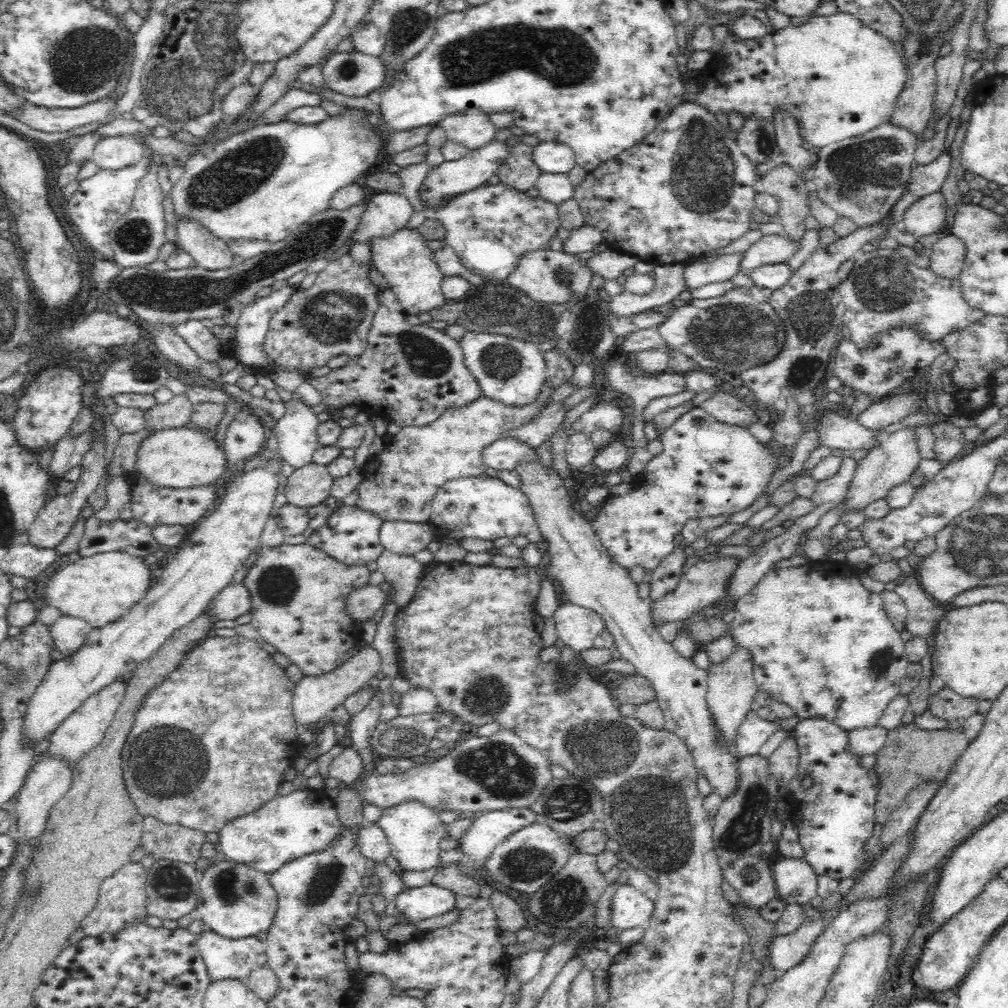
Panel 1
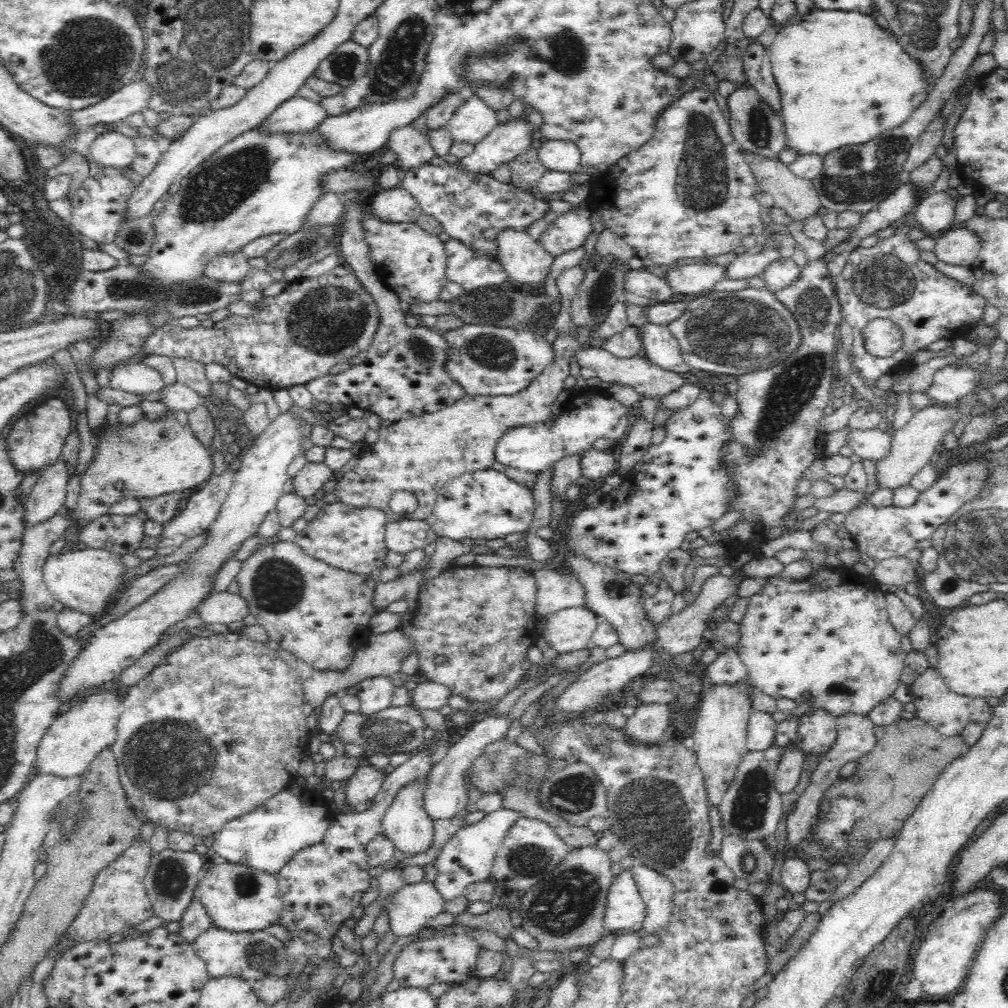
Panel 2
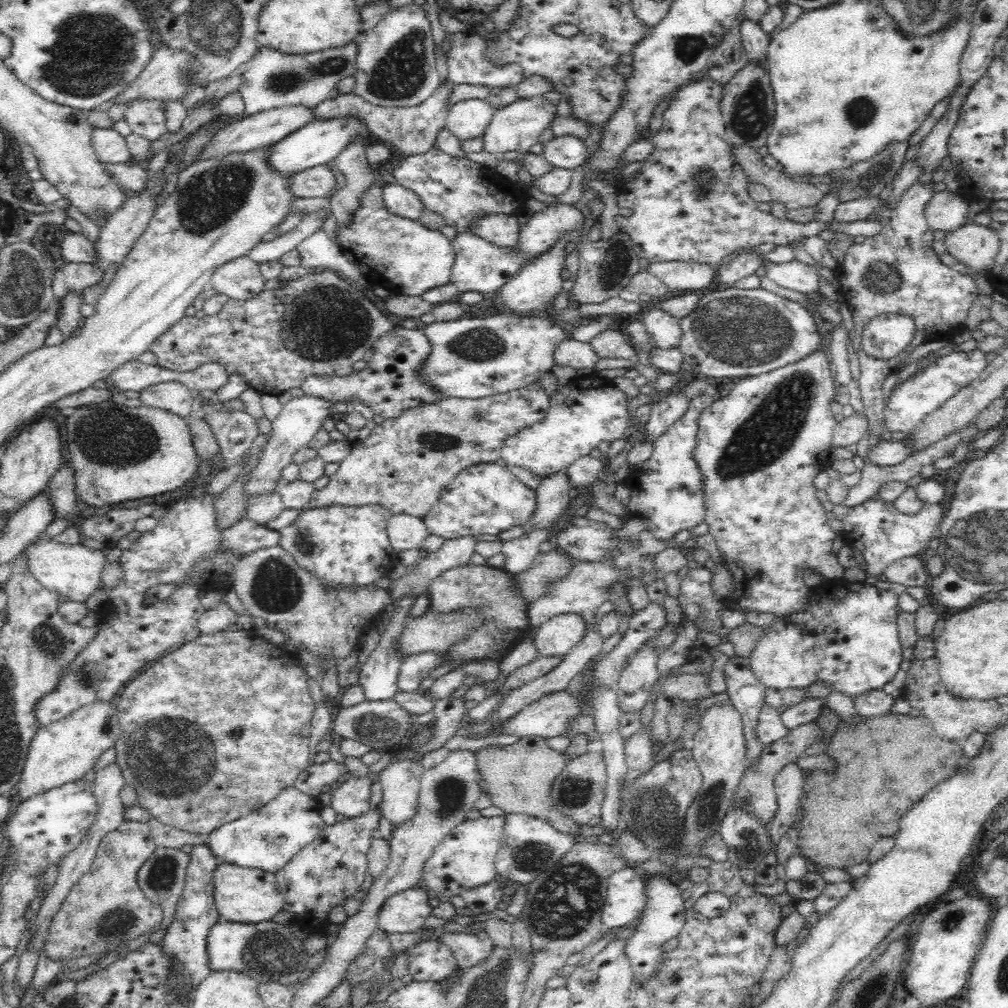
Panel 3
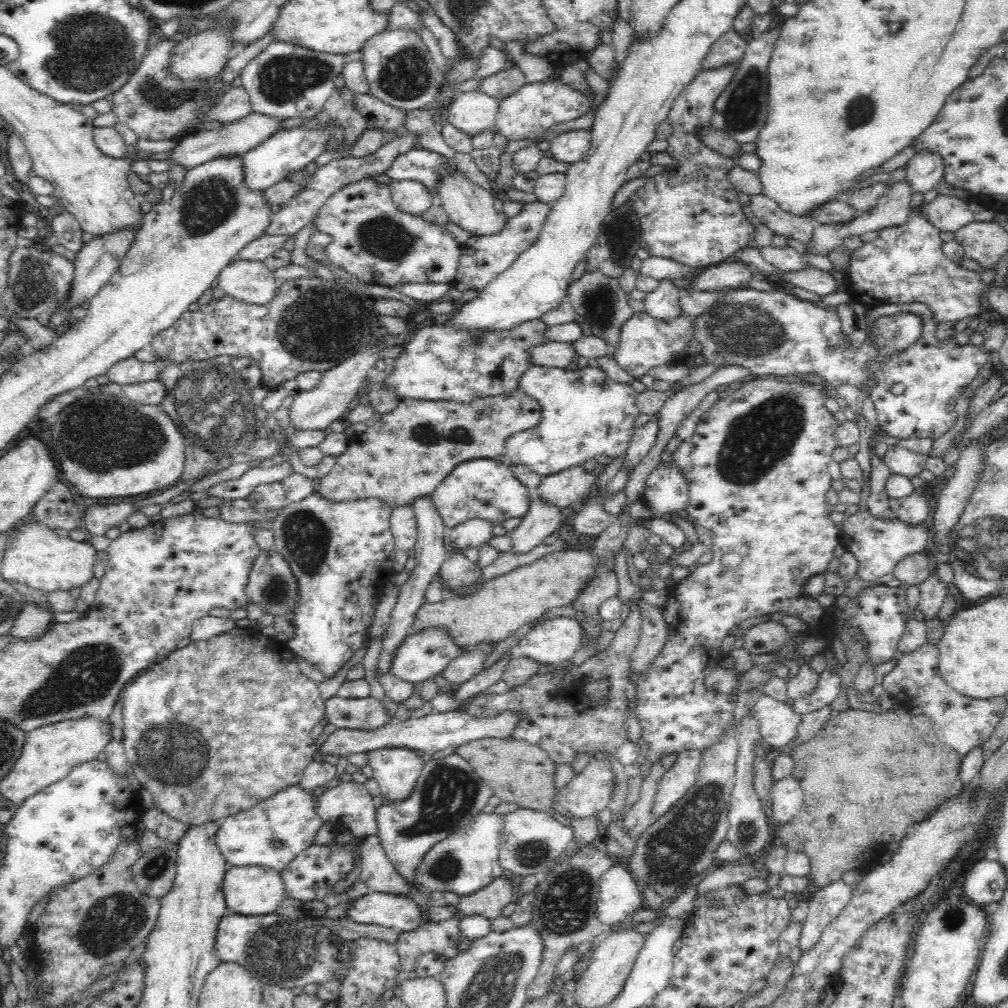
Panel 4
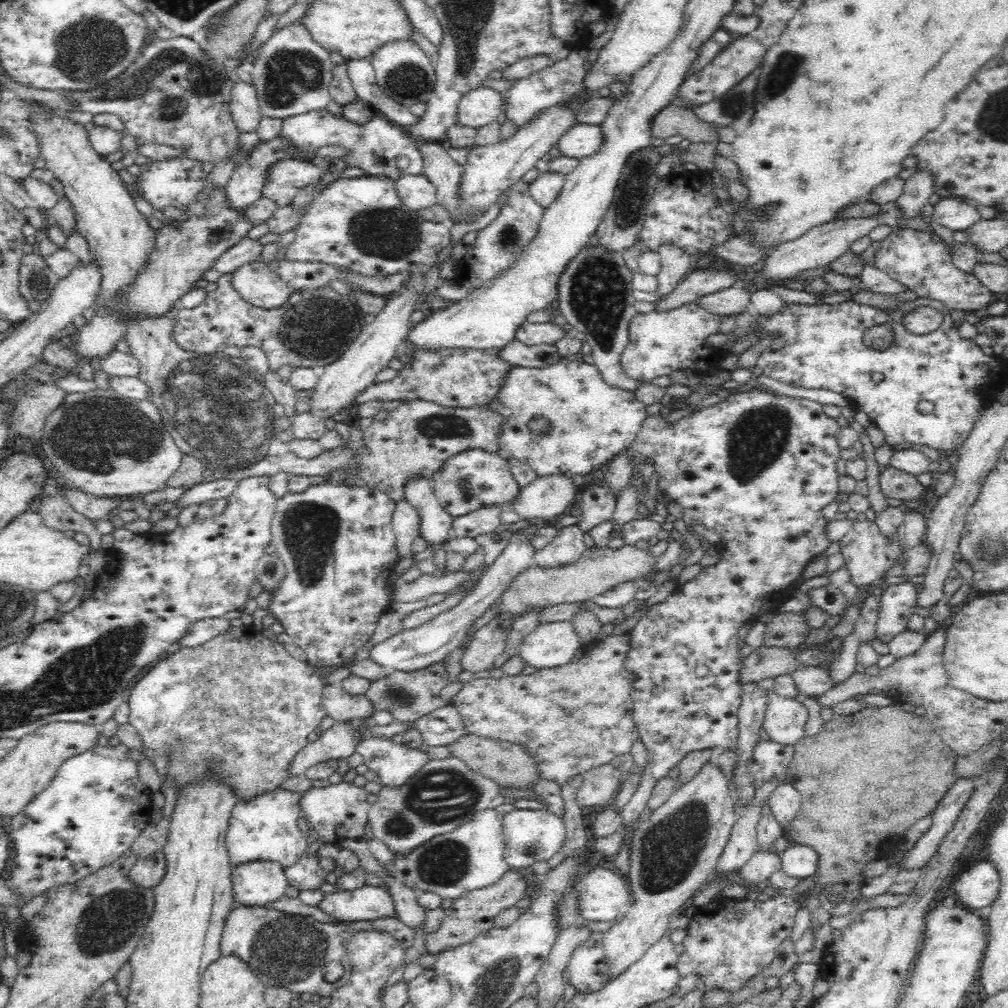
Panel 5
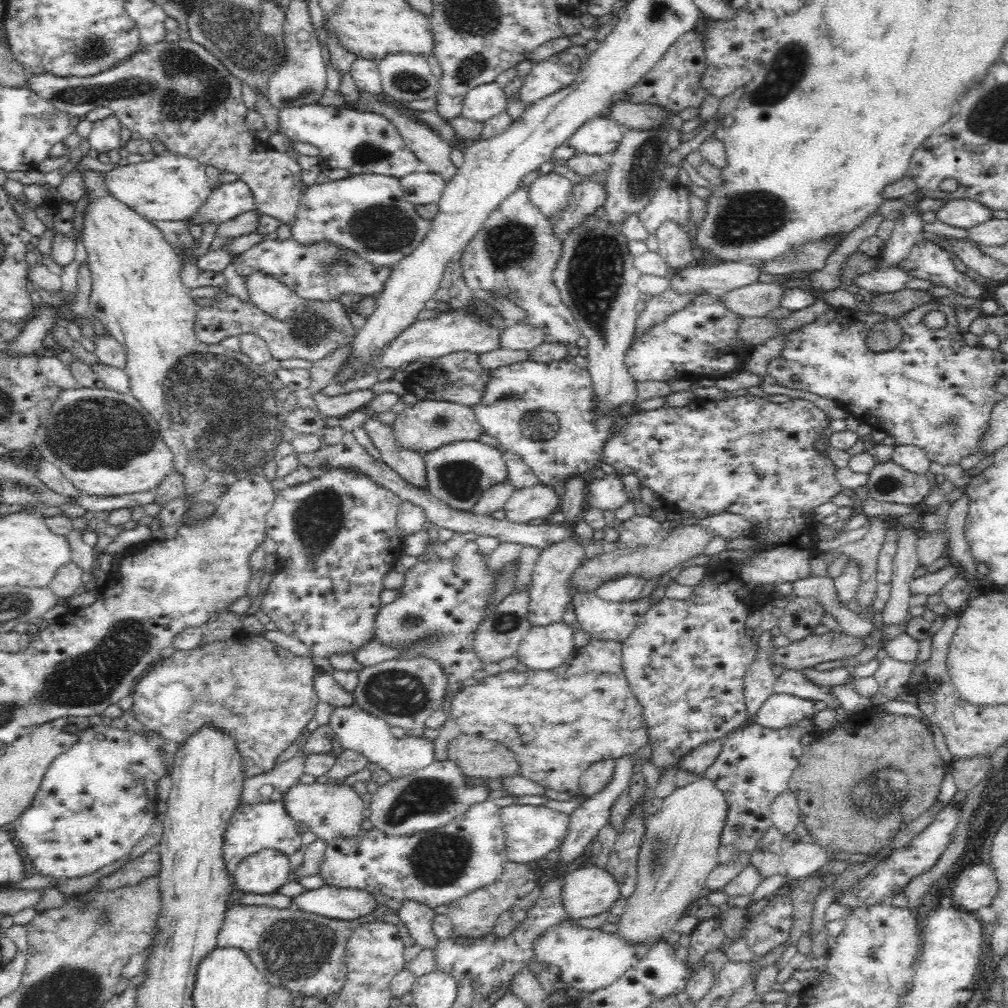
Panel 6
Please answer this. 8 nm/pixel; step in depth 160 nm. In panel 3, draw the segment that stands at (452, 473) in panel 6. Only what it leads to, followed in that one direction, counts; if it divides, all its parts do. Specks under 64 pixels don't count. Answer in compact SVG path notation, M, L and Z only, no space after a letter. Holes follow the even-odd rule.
M482 462L462 469L444 488L438 502L422 517L429 534L445 540L466 534L500 534L530 520L536 508L536 491L520 482L506 467Z

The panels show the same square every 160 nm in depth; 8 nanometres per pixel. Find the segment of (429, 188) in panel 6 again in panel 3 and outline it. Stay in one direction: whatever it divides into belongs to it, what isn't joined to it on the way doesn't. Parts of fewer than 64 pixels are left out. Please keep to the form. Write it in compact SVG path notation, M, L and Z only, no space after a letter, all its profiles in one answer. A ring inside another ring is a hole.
M383 183L383 198L386 209L403 218L419 221L421 213L426 209L418 194L397 183Z

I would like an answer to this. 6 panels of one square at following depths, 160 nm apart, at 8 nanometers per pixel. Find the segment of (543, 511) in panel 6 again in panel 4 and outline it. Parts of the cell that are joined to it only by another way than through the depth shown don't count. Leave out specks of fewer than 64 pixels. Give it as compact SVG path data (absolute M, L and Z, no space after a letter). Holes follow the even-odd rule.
M573 466L540 478L540 484L531 491L531 497L563 508L577 503L588 489L594 489L597 479L580 466Z

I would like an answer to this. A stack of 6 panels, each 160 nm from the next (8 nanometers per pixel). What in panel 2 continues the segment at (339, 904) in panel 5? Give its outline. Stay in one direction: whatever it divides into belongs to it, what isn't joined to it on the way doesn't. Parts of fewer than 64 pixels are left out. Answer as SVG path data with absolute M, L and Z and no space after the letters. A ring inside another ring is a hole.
M421 881L402 886L386 908L389 930L398 937L405 937L443 920L444 901L431 882Z

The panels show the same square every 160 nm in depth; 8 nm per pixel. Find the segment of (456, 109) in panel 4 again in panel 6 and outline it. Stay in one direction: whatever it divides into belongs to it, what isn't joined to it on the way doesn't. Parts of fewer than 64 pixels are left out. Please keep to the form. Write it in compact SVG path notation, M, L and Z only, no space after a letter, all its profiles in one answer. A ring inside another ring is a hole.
M496 81L486 82L474 86L466 93L461 115L472 118L476 122L485 122L488 118L504 112L507 102L502 85Z

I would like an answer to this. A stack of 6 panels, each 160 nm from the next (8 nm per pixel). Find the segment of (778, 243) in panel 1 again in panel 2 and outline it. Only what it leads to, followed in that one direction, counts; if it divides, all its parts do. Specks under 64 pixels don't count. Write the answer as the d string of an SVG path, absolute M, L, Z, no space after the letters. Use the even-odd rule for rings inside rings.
M773 243L766 246L757 254L738 254L725 267L725 277L730 279L748 279L752 276L762 276L764 269L774 260L780 259L779 247Z

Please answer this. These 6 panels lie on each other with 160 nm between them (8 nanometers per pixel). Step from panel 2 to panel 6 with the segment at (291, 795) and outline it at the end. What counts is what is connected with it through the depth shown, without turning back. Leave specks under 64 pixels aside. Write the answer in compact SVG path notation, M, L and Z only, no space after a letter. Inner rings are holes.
M282 799L274 802L263 802L251 805L240 805L230 817L230 822L224 830L222 855L224 867L232 877L238 863L248 854L254 854L262 848L277 848L280 852L290 856L296 850L304 848L301 837L302 828L292 821L284 809Z

